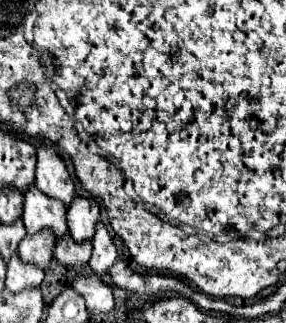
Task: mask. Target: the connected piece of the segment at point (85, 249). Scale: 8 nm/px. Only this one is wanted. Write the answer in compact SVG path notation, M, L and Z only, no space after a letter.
M65 238L65 242L61 242L61 246L55 244L55 260L65 266L67 270L73 272L81 272L87 262L91 258L91 242L73 242L73 238Z

